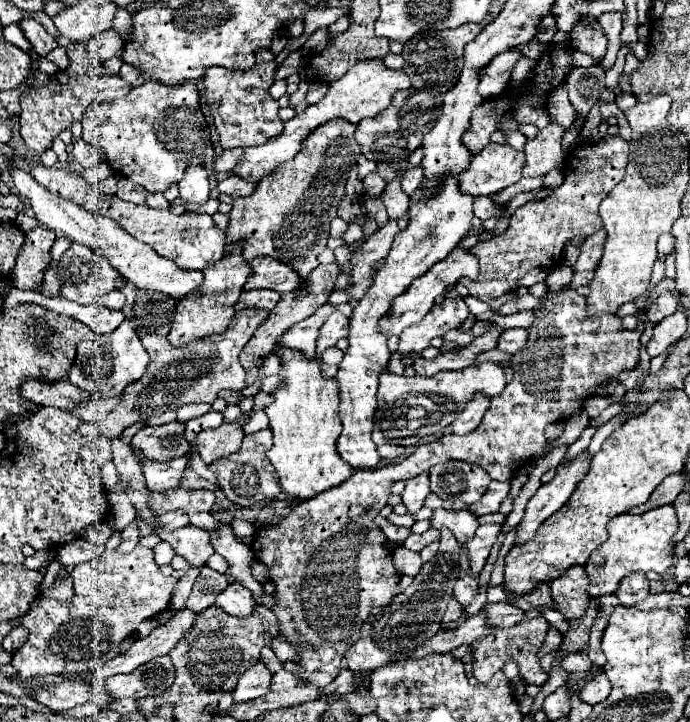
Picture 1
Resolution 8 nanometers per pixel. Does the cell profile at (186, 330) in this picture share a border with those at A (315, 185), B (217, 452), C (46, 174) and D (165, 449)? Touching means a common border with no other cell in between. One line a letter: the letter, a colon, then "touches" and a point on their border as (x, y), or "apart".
A: touches (241, 250)
B: apart
C: touches (213, 262)
D: apart

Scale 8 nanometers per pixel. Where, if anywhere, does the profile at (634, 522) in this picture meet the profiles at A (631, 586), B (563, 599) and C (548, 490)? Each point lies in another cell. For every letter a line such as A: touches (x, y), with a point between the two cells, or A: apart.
A: touches (625, 576)
B: touches (588, 582)
C: apart

